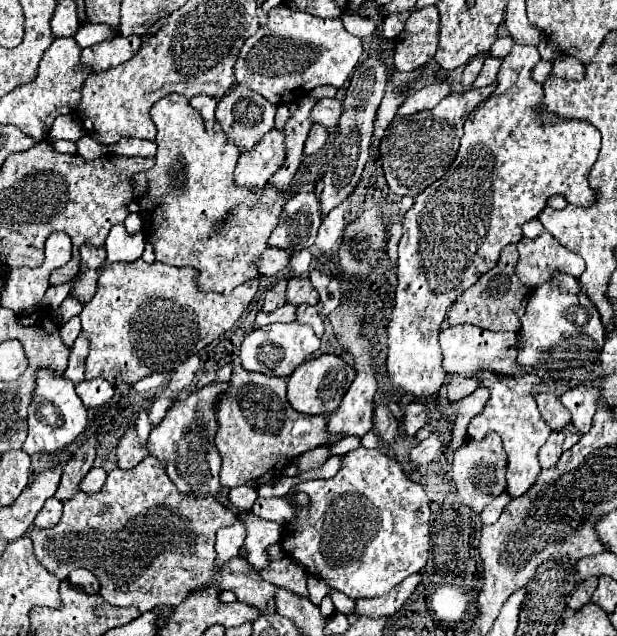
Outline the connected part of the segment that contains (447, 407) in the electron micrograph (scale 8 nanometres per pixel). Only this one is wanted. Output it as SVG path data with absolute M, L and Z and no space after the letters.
M477 388L461 402L449 402L446 398L438 398L435 404L437 410L441 412L443 418L451 422L451 442L447 446L447 454L453 454L461 446L461 442L465 442L465 434L467 434L465 428L468 427L469 420L483 410L487 400L489 400L489 390L485 388Z

